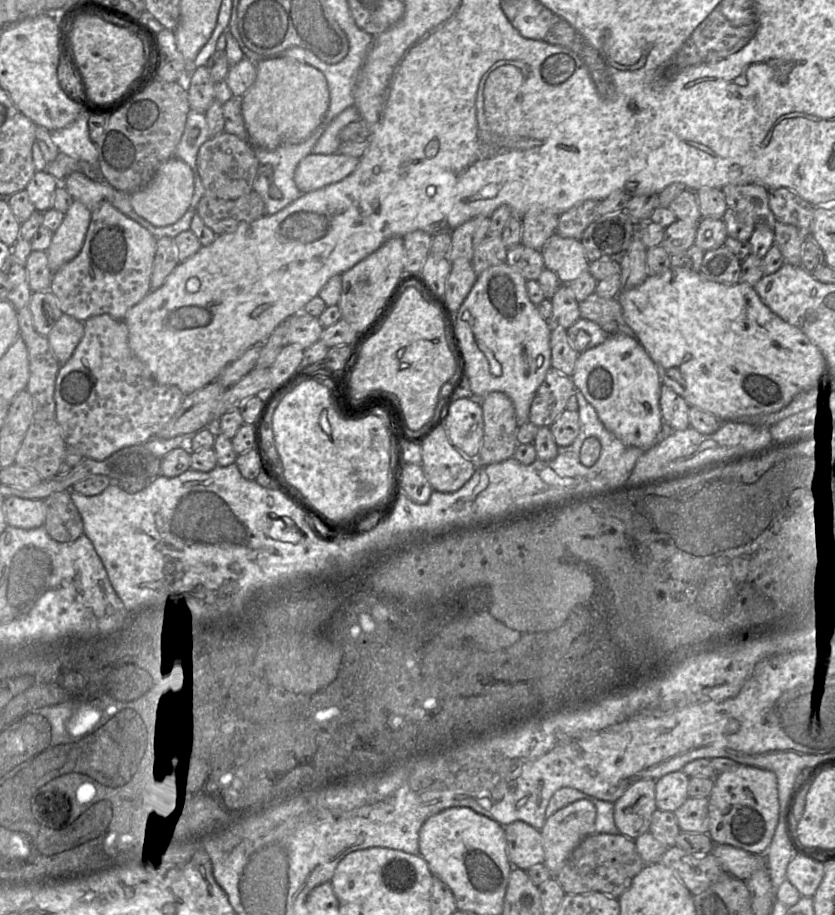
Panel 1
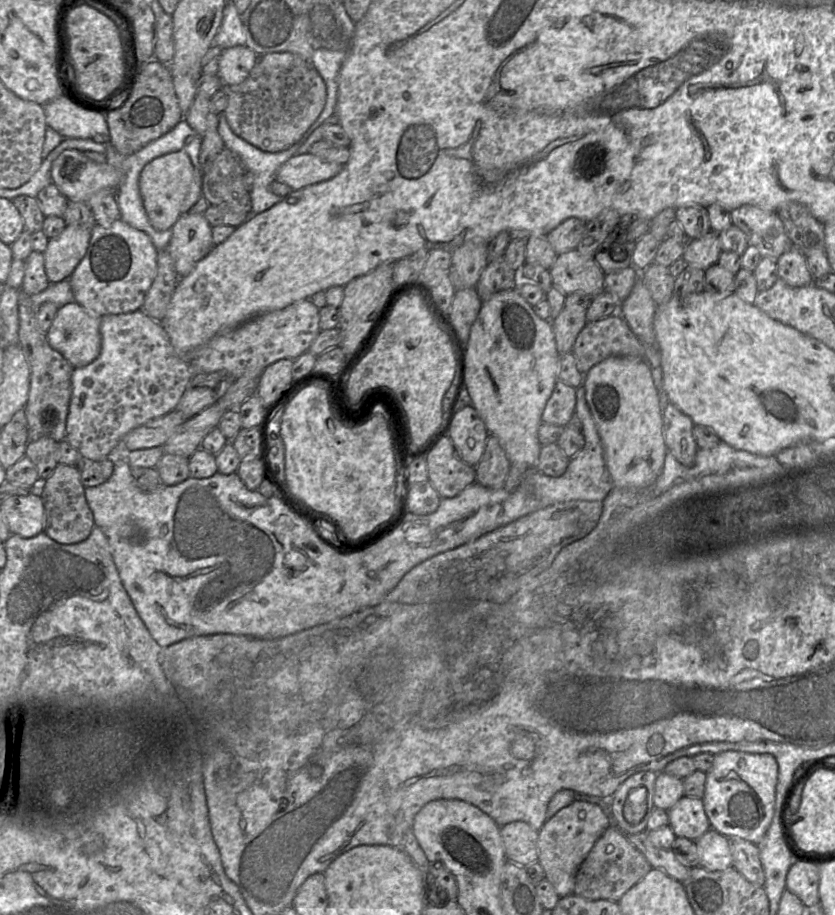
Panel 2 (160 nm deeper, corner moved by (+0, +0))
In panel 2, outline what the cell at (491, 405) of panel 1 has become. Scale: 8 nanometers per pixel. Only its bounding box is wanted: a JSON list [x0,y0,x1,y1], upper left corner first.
[476,436,511,489]

